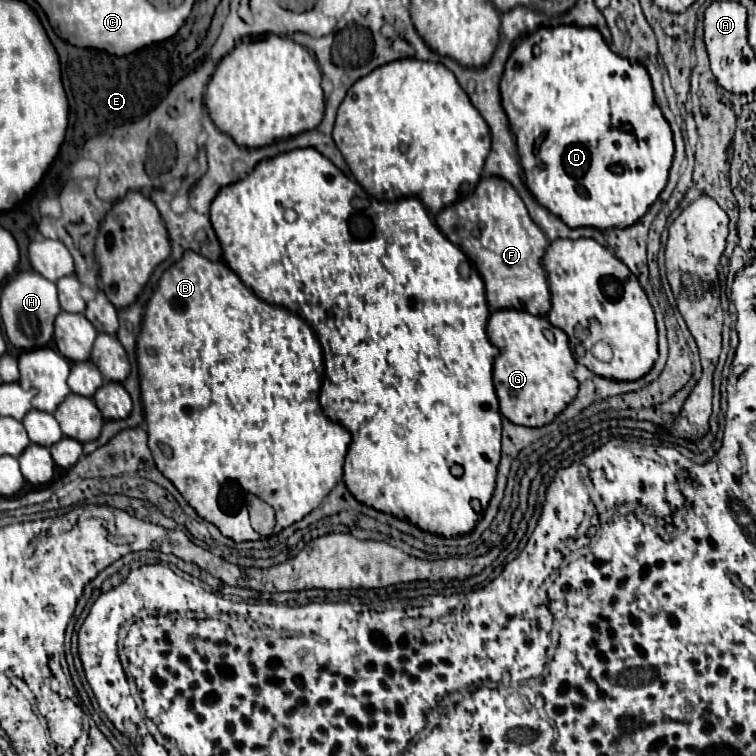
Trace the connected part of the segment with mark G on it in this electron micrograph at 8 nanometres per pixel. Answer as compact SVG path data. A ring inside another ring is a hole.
M496 310L488 320L486 332L490 342L498 348L498 356L494 360L494 386L504 418L512 424L540 428L550 424L572 404L578 394L578 380L574 376L576 360L570 350L568 336L562 330L552 328L546 318L532 316L528 312ZM546 330L554 334L554 340L544 336Z

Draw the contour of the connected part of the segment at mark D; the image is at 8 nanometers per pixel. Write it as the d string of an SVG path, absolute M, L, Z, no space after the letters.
M558 26L558 28L540 28L532 34L528 34L526 38L520 40L520 44L514 48L514 52L510 54L508 62L506 62L506 70L500 82L500 90L502 90L502 106L508 114L510 120L510 128L516 136L516 144L518 144L518 152L520 152L520 164L524 170L524 178L526 178L526 186L530 188L530 192L534 194L534 198L548 208L550 212L554 212L554 216L558 216L564 224L568 224L570 228L582 228L582 226L592 226L598 230L606 230L606 228L628 228L630 224L636 224L648 210L650 206L658 200L662 188L666 186L668 180L668 170L672 164L672 156L674 156L674 142L672 142L672 130L666 122L666 118L662 116L656 100L654 100L654 92L652 92L652 82L650 76L646 72L646 68L638 62L630 62L618 54L614 54L602 34L596 28L578 28L578 26Z

